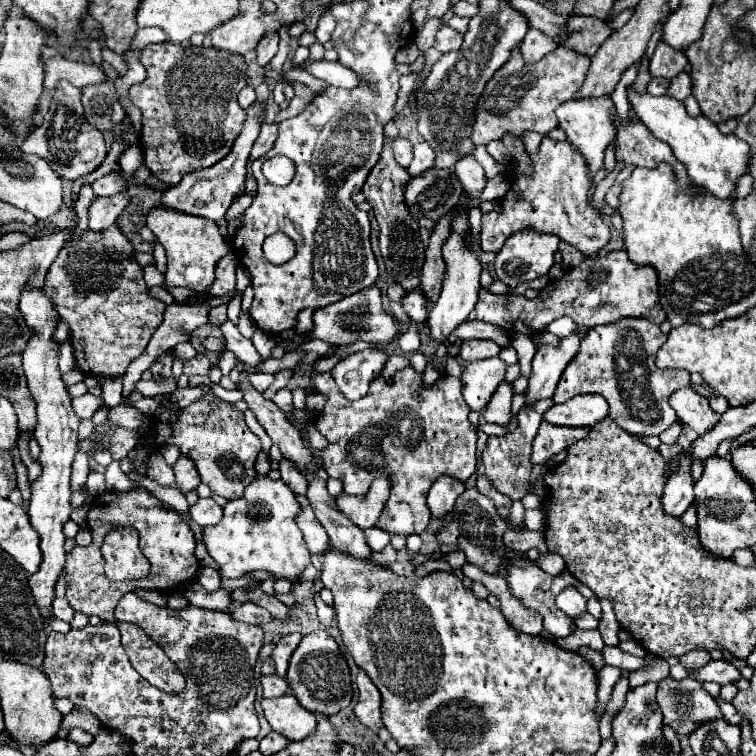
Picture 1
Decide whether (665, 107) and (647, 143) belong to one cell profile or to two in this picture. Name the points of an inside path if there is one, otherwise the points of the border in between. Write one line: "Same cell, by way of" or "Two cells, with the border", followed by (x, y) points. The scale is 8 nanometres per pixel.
Two cells, with the border (633, 115), (647, 126), (649, 132), (655, 138), (666, 142), (671, 147), (674, 157), (685, 166), (692, 186)

